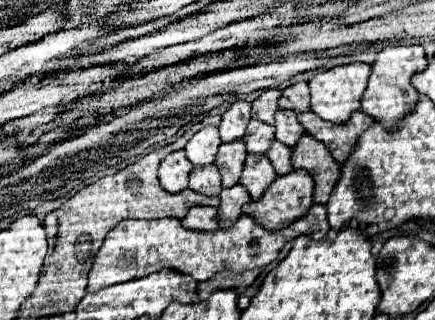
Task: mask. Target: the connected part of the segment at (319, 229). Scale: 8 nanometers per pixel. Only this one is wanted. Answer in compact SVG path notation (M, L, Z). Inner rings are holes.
M314 204L306 218L298 222L270 232L262 230L250 216L242 216L230 230L218 230L218 234L198 234L194 230L186 230L176 218L160 218L160 220L122 220L102 244L94 266L88 274L88 292L98 292L112 284L122 284L128 280L144 278L146 274L160 272L164 268L176 270L182 274L190 274L196 282L204 282L214 278L220 270L230 270L242 274L246 270L264 268L274 262L288 240L298 236L318 236L316 240L326 238L330 224L326 220L326 208Z

